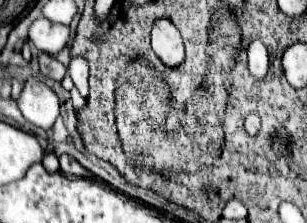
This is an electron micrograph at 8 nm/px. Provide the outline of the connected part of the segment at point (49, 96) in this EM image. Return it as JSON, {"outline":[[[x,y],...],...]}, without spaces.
{"outline":[[[29,77],[25,81],[25,87],[17,99],[17,107],[29,123],[41,129],[51,129],[59,117],[59,99],[55,91],[39,77]]]}

